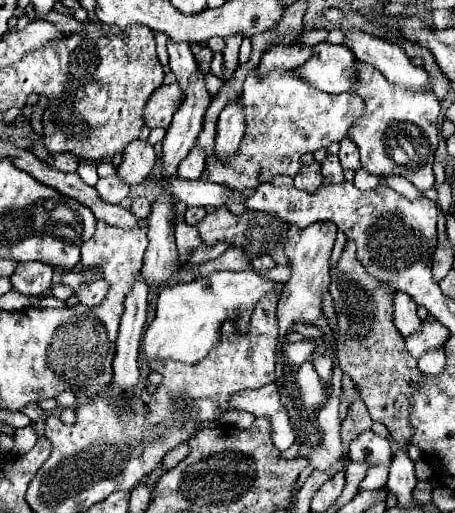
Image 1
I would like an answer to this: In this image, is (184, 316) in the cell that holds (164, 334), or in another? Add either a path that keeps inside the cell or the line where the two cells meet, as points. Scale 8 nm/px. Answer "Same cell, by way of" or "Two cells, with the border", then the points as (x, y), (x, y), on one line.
Same cell, by way of (174, 323)

